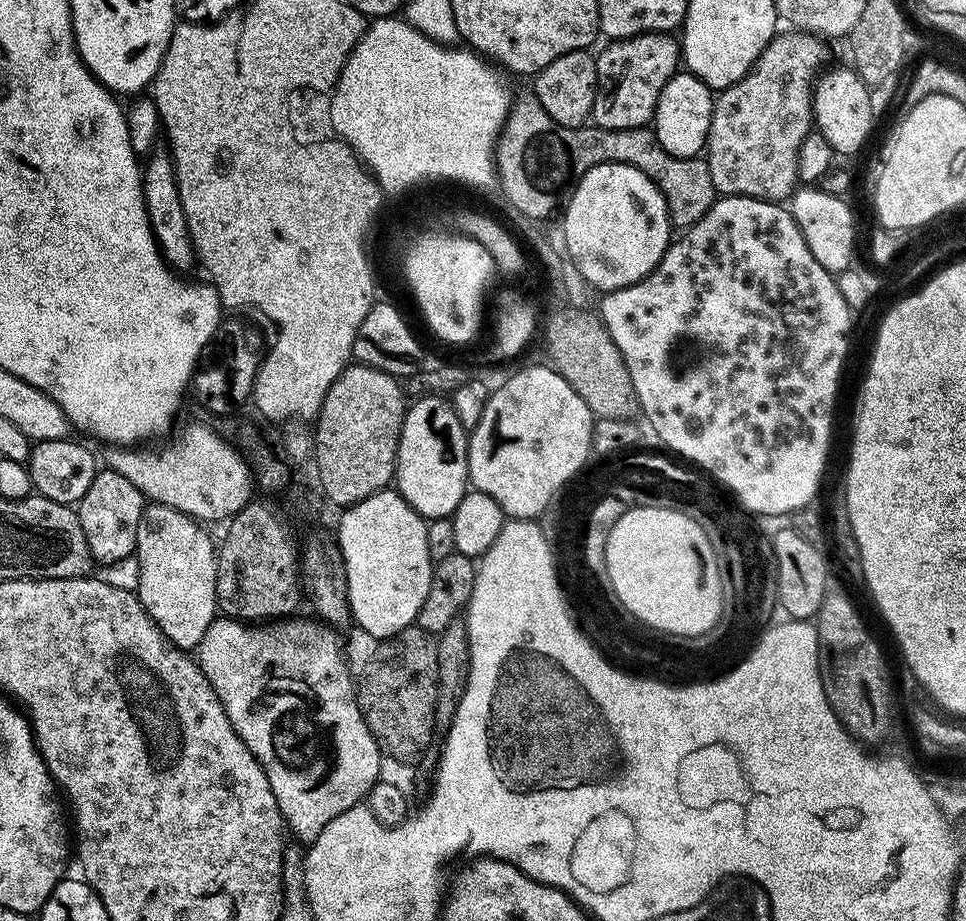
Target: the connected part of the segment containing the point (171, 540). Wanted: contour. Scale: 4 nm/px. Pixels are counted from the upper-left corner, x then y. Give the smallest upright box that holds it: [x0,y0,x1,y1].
[134,502,218,650]

